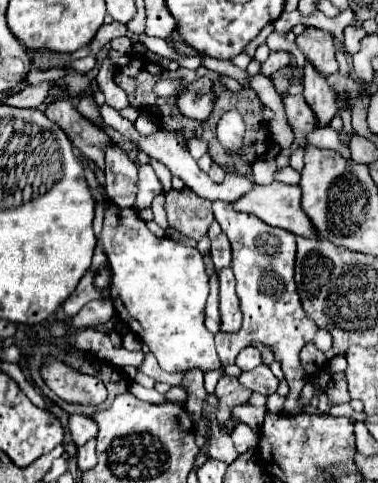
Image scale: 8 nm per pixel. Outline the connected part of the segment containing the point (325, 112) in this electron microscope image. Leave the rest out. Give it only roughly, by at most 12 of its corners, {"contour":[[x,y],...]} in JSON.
{"contour":[[309,61],[303,97],[325,127],[339,113],[337,93]]}

